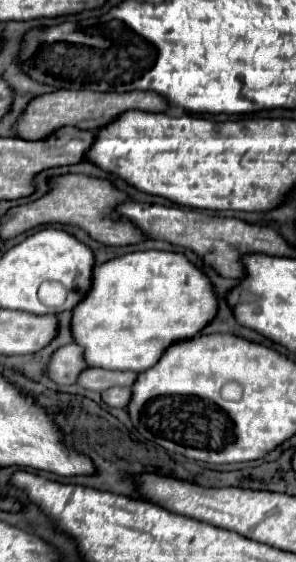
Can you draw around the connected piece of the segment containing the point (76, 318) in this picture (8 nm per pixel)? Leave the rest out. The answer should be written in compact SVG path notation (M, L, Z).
M137 251L95 267L91 291L73 309L73 335L75 343L85 349L85 361L91 367L143 373L151 369L173 343L199 335L217 317L217 311L219 301L213 283L183 253Z

